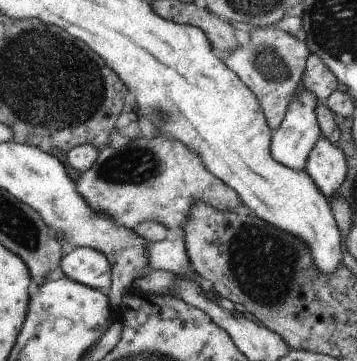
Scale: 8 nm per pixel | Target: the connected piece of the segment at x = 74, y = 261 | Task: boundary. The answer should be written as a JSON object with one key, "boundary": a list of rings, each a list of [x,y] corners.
{"boundary":[[[87,246],[67,249],[60,269],[66,278],[106,293],[111,287],[112,269],[106,255]]]}

